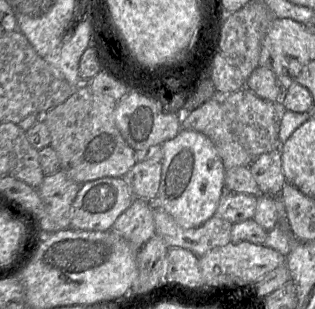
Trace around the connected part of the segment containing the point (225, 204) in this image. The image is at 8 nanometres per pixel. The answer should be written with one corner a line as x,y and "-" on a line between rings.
224,186
224,194
222,195
219,206
216,210
215,215
229,221
230,223
239,223
247,219
253,219
257,206
257,197
246,193
236,193
226,191

